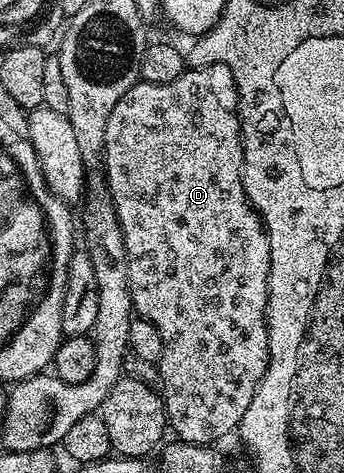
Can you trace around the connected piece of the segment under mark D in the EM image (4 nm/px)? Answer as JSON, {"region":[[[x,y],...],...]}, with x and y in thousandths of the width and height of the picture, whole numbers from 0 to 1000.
{"region":[[[619,135],[547,144],[515,169],[491,178],[433,178],[413,169],[392,175],[340,211],[340,228],[317,243],[317,262],[305,262],[305,313],[294,336],[305,362],[305,400],[334,436],[352,474],[369,535],[369,590],[381,613],[381,645],[407,672],[433,677],[456,702],[468,702],[468,761],[456,770],[468,814],[474,860],[485,867],[494,907],[509,909],[506,924],[526,934],[558,934],[576,943],[613,943],[634,926],[657,918],[680,920],[695,907],[695,890],[712,879],[712,863],[735,854],[735,837],[759,812],[782,770],[782,710],[776,708],[776,603],[788,535],[776,484],[765,465],[718,419],[706,395],[706,294],[695,271],[695,243],[660,226],[637,190],[663,188],[677,175],[677,152],[654,135]]]}

